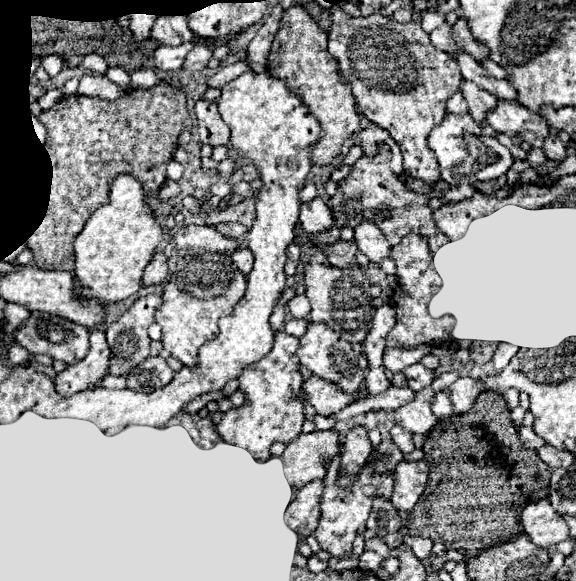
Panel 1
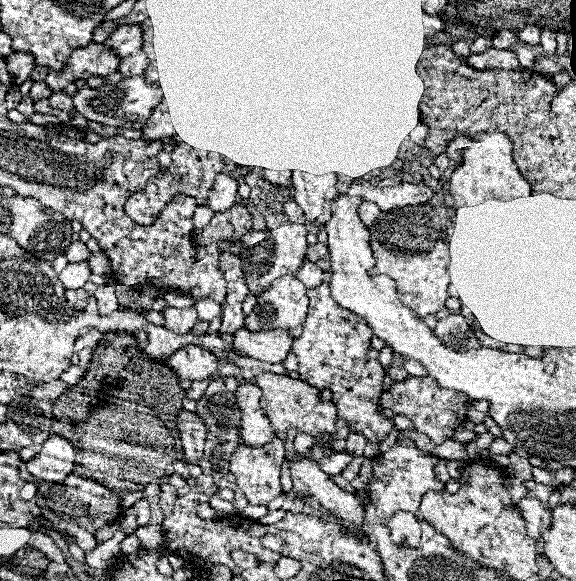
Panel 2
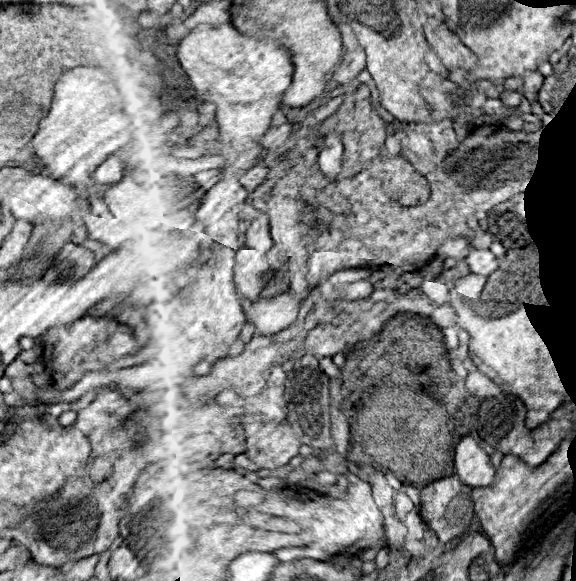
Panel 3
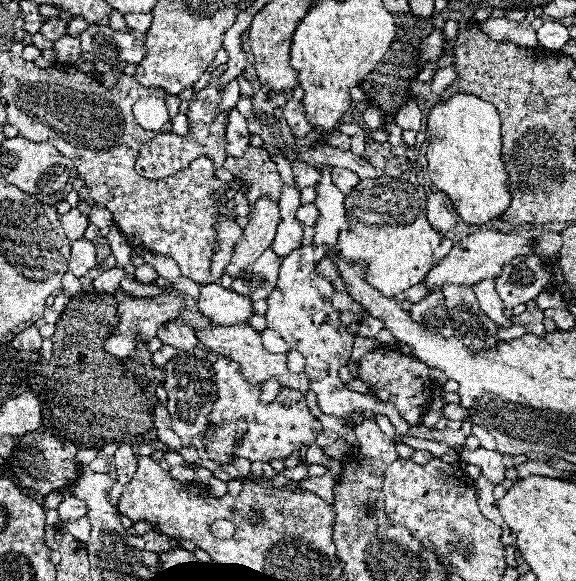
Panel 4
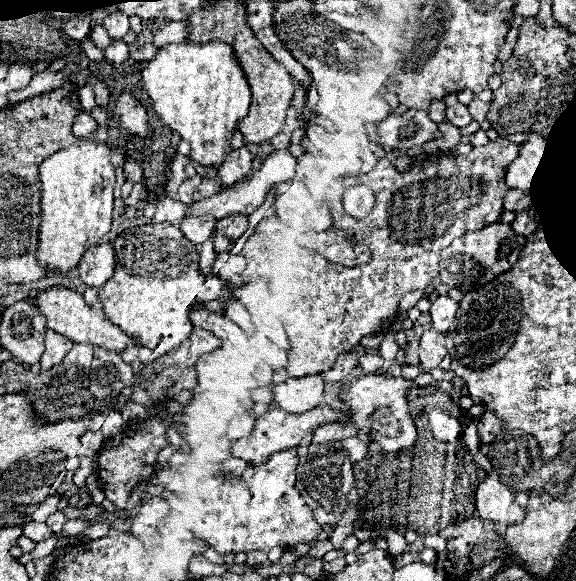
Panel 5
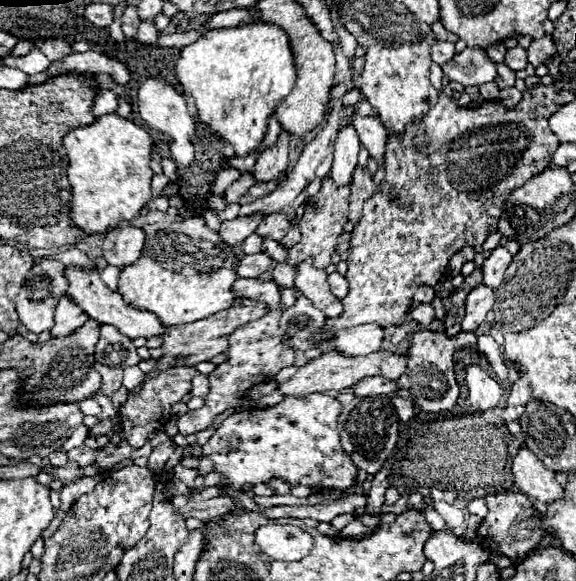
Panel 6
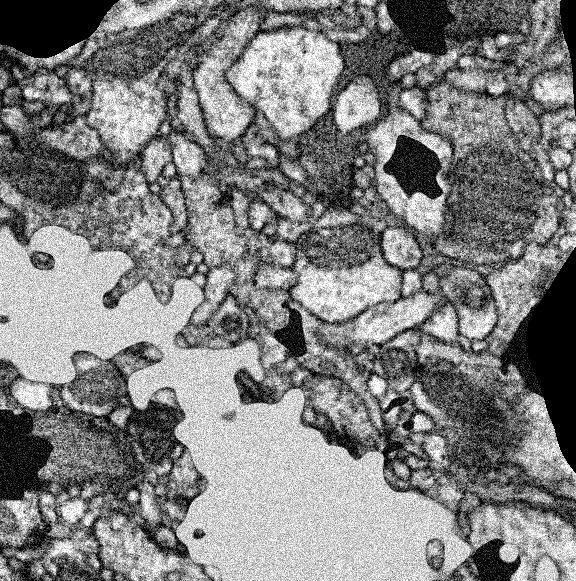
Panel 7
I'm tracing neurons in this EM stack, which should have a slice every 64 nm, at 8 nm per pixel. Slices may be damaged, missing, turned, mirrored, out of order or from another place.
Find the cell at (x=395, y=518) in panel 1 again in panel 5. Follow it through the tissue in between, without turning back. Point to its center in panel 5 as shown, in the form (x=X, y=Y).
(x=325, y=475)

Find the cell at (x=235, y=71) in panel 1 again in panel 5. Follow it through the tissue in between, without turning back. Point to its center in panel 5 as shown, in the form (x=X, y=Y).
(x=175, y=33)

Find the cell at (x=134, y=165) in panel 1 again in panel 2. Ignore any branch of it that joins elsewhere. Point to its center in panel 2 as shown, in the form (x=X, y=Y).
(x=559, y=147)

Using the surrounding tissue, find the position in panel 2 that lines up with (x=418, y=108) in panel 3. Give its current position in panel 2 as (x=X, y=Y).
(x=143, y=123)

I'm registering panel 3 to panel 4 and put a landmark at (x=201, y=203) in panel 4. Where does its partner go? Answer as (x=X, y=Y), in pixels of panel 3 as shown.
(x=349, y=219)

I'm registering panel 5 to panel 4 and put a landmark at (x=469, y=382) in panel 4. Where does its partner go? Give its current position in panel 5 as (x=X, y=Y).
(x=74, y=436)

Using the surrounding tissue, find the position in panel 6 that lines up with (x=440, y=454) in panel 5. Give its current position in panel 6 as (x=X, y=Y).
(x=478, y=419)

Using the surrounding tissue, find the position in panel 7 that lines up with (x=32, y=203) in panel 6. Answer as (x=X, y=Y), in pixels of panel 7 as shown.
(x=487, y=220)

